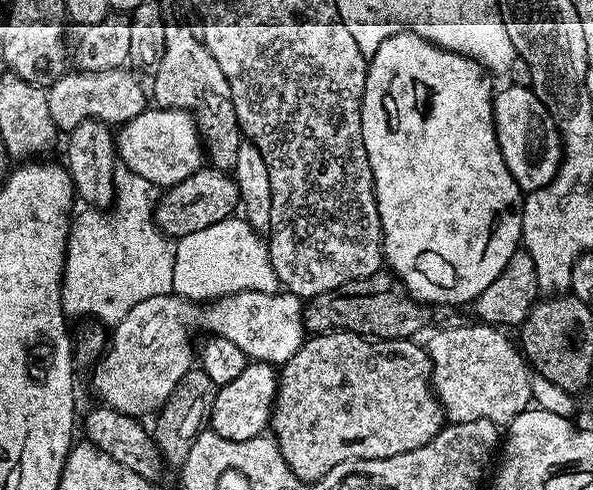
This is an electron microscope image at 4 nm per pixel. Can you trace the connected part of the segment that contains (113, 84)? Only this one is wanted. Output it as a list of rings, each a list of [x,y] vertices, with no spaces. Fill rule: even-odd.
[[[127,67],[102,70],[101,73],[69,70],[58,82],[46,89],[50,118],[54,118],[57,129],[61,133],[73,132],[84,120],[101,120],[103,124],[115,125],[116,112],[120,112],[121,121],[132,120],[142,114],[146,107],[146,88],[139,84],[128,73]]]

